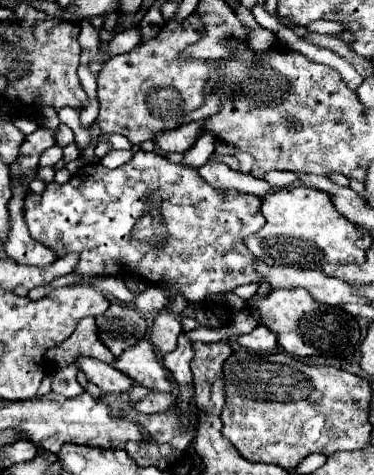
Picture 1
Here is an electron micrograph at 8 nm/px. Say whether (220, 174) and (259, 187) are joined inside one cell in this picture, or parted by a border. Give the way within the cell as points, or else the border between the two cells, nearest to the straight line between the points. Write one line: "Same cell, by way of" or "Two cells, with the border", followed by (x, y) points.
Same cell, by way of (240, 183)

